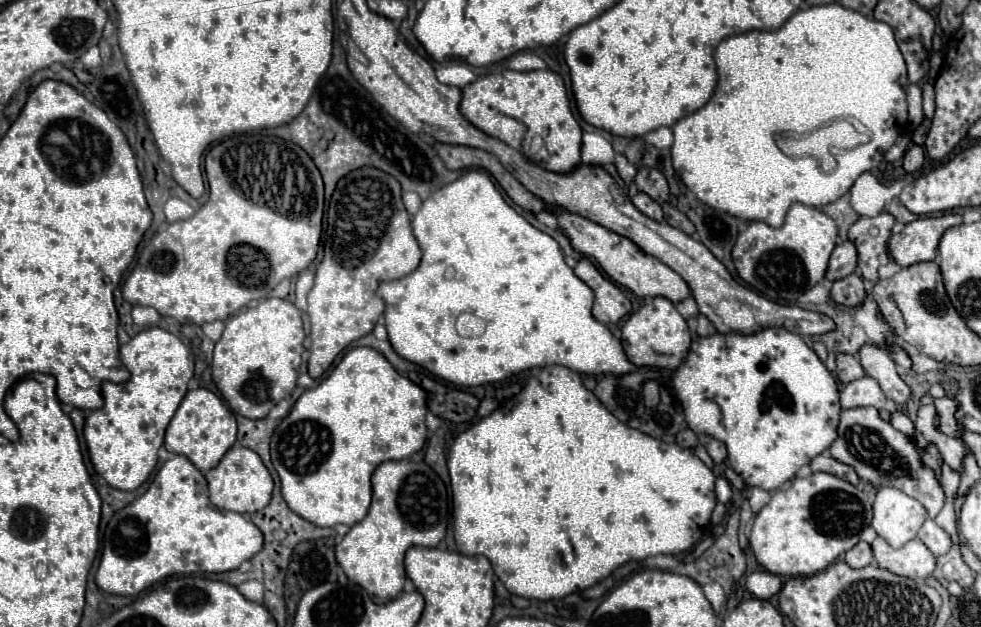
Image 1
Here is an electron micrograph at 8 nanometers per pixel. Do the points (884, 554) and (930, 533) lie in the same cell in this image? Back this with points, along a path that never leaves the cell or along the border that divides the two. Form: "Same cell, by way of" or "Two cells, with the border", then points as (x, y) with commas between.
Two cells, with the border (918, 538), (936, 557)

